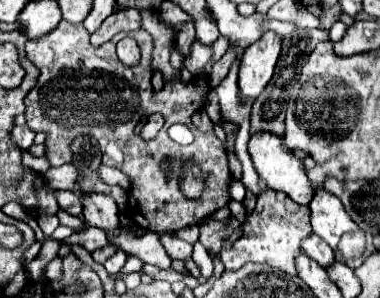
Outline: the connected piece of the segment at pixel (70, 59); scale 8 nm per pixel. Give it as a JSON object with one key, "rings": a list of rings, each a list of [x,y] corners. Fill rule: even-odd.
{"rings":[[[61,21],[57,29],[49,35],[41,39],[31,39],[25,51],[27,57],[41,71],[35,89],[29,91],[25,99],[27,127],[43,129],[49,135],[45,145],[51,167],[59,163],[71,163],[69,143],[71,139],[75,139],[75,135],[97,137],[103,149],[103,163],[119,167],[133,181],[129,189],[131,219],[139,227],[155,233],[191,227],[227,205],[229,171],[223,143],[213,133],[202,133],[198,130],[195,130],[195,143],[187,146],[177,145],[167,135],[167,127],[173,123],[191,125],[191,115],[201,109],[203,101],[207,99],[207,79],[195,77],[189,85],[185,85],[183,81],[171,81],[161,91],[153,91],[149,69],[151,35],[145,29],[137,29],[133,33],[119,33],[103,47],[95,49],[91,47],[87,29],[83,25]],[[123,37],[133,37],[139,43],[141,59],[135,67],[127,67],[117,59],[115,45]],[[151,113],[165,115],[165,125],[155,139],[143,141],[139,135],[135,135],[133,129],[141,115]],[[123,127],[127,131],[123,131]],[[163,159],[171,161],[171,171],[167,173],[161,167]],[[188,160],[193,160],[200,166],[205,183],[202,198],[196,202],[183,199],[183,193],[179,191],[180,166],[185,166]]]}

